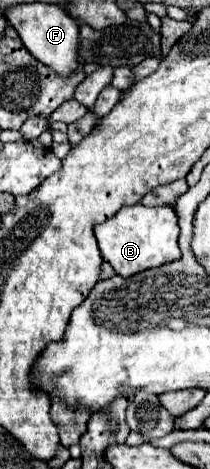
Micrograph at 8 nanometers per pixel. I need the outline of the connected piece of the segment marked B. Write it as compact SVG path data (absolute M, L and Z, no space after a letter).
M141 203L123 207L113 219L95 225L95 237L103 259L121 277L131 277L135 273L161 267L169 261L179 259L179 225L177 215L171 207L145 207Z

